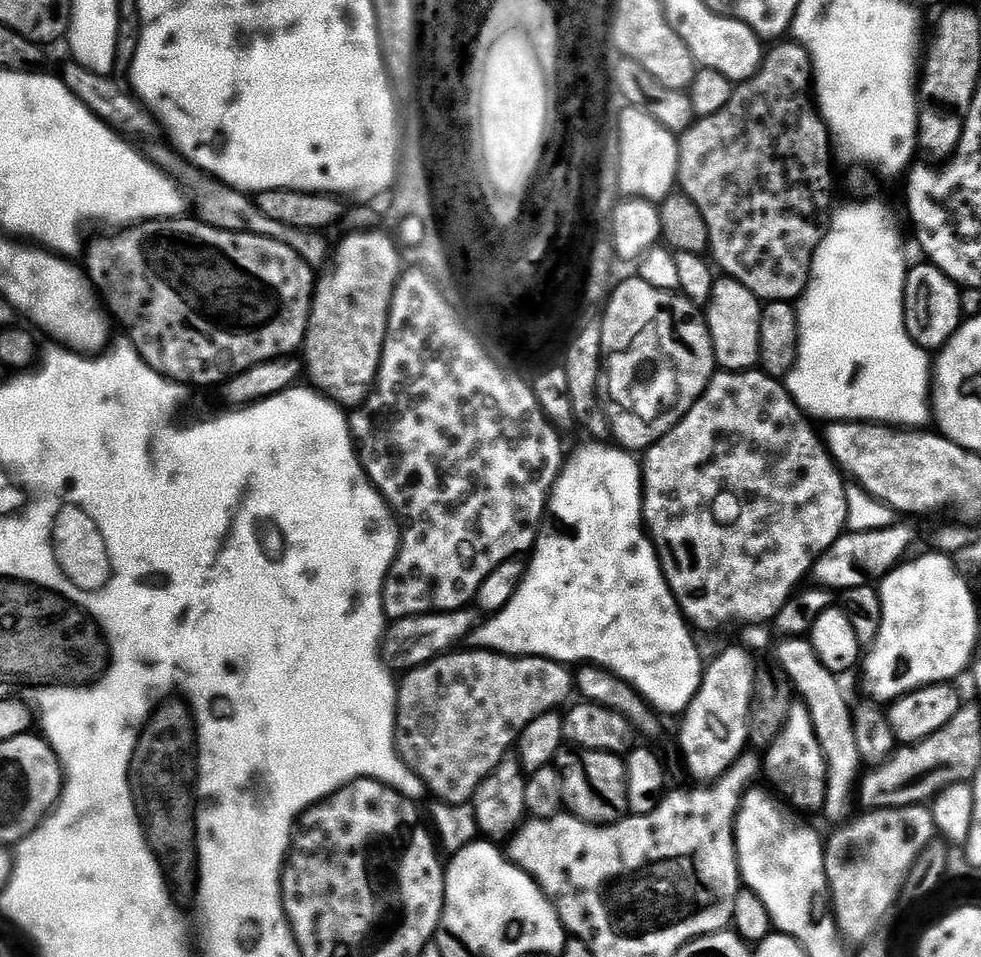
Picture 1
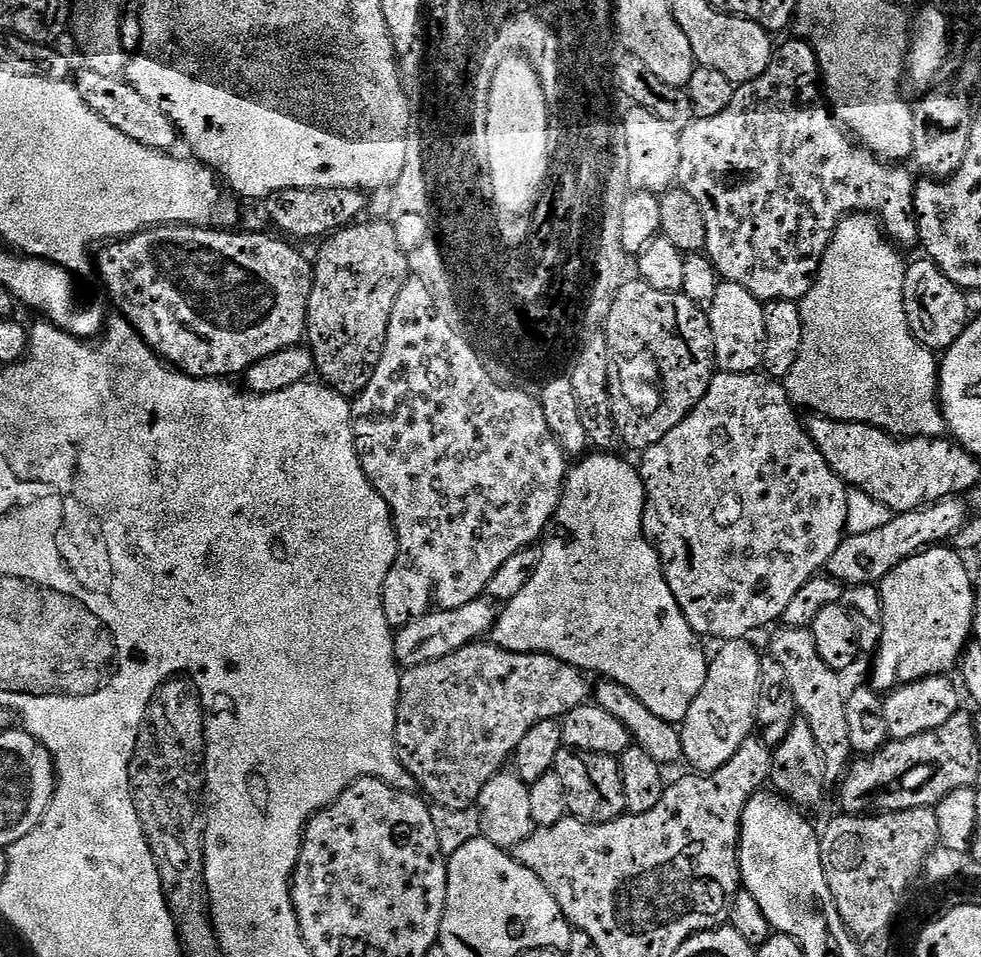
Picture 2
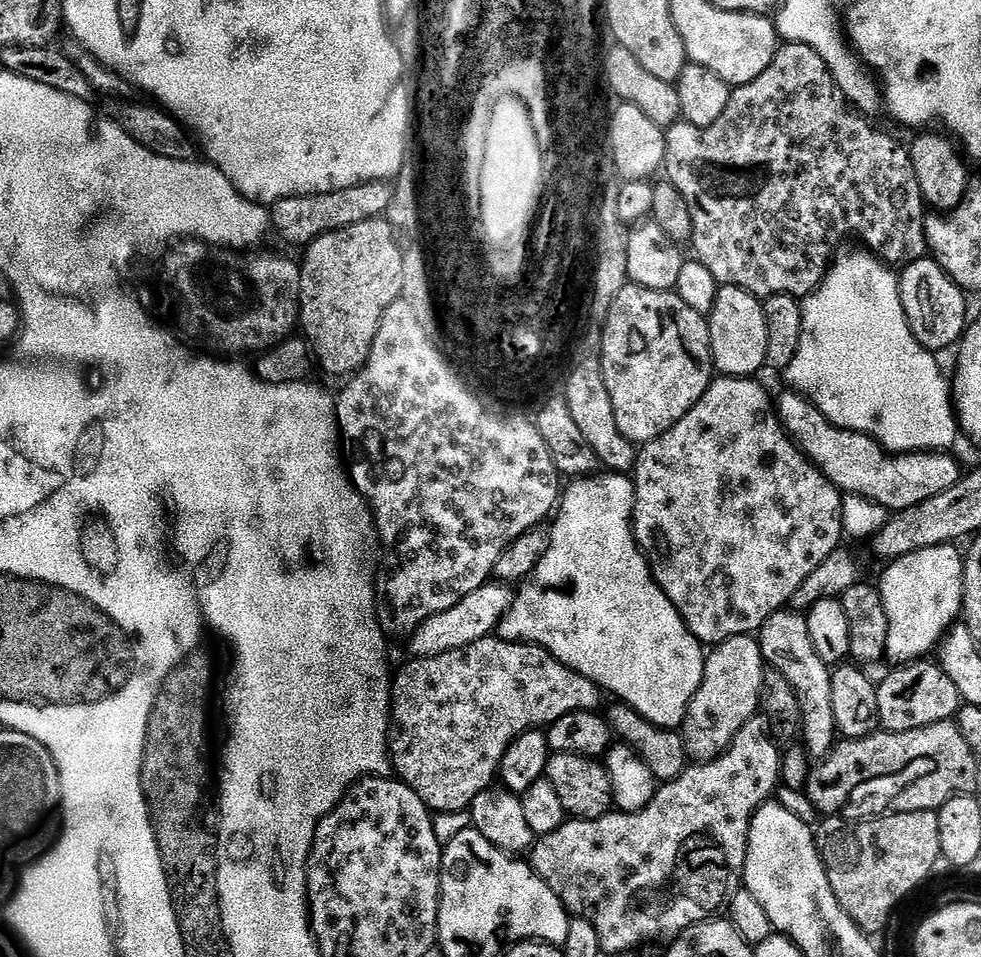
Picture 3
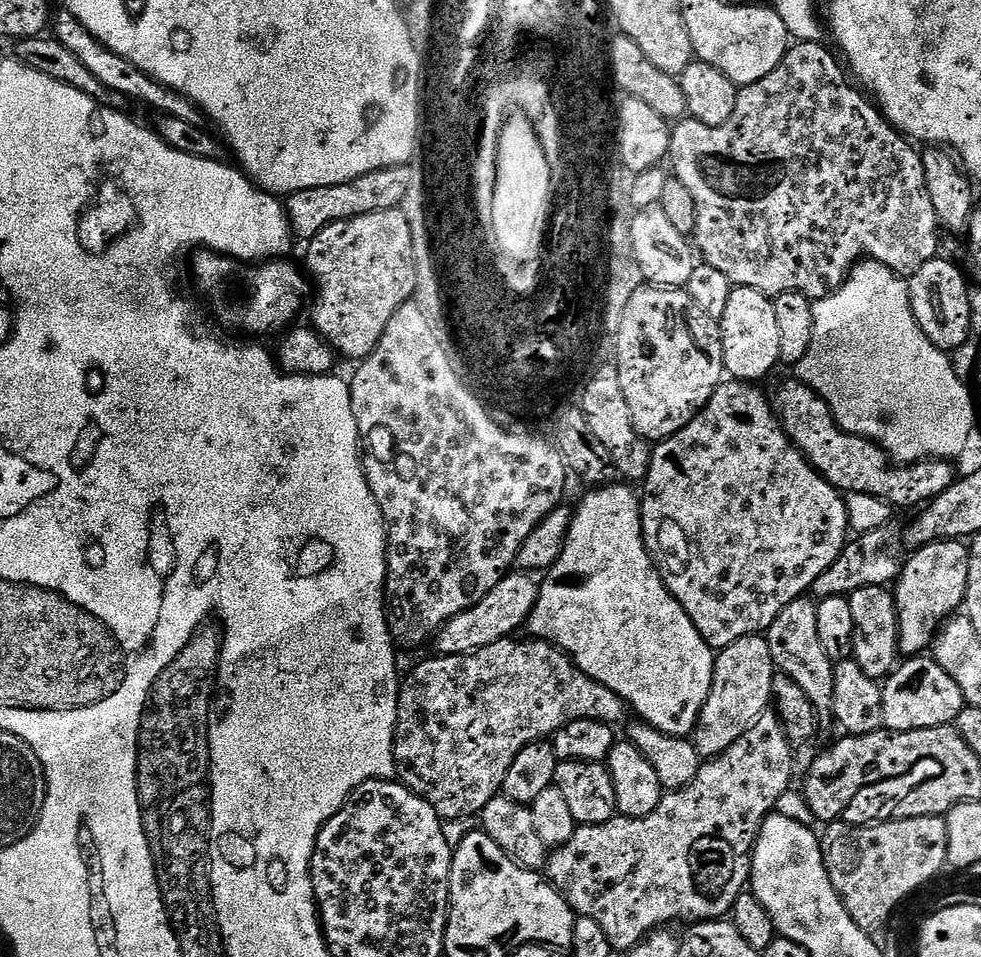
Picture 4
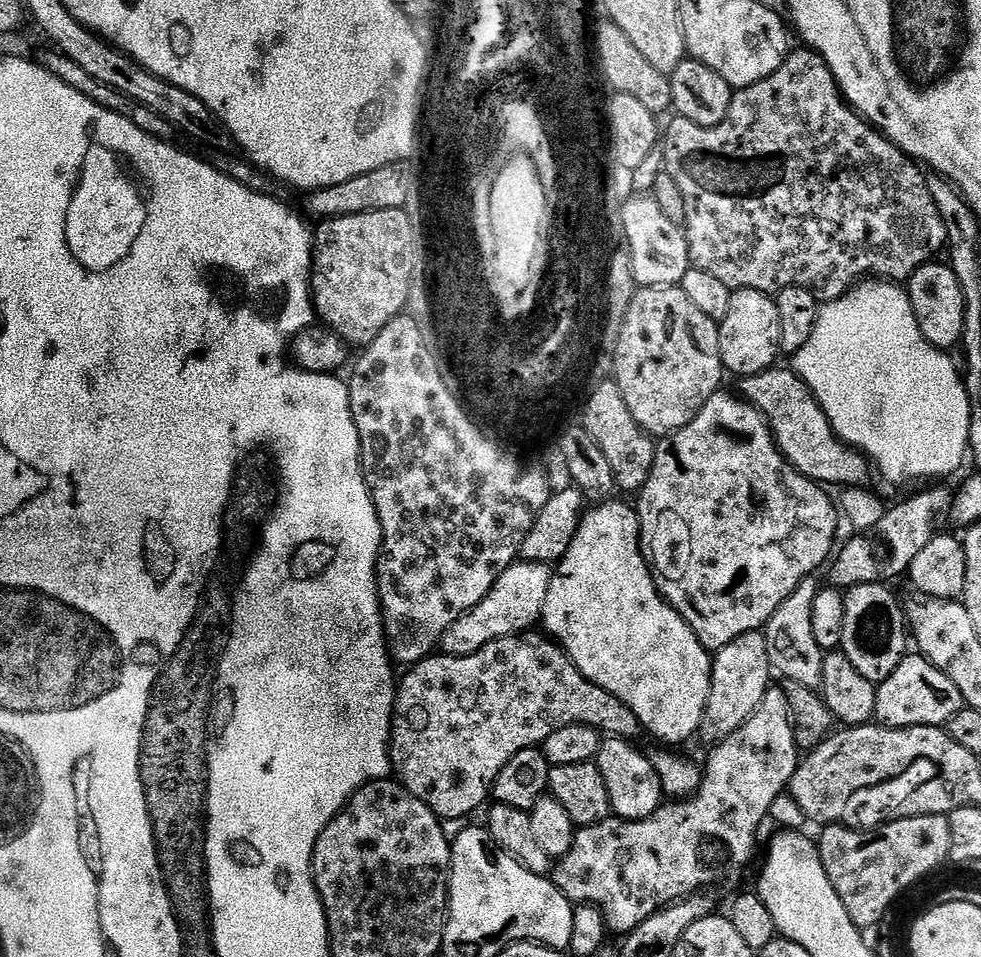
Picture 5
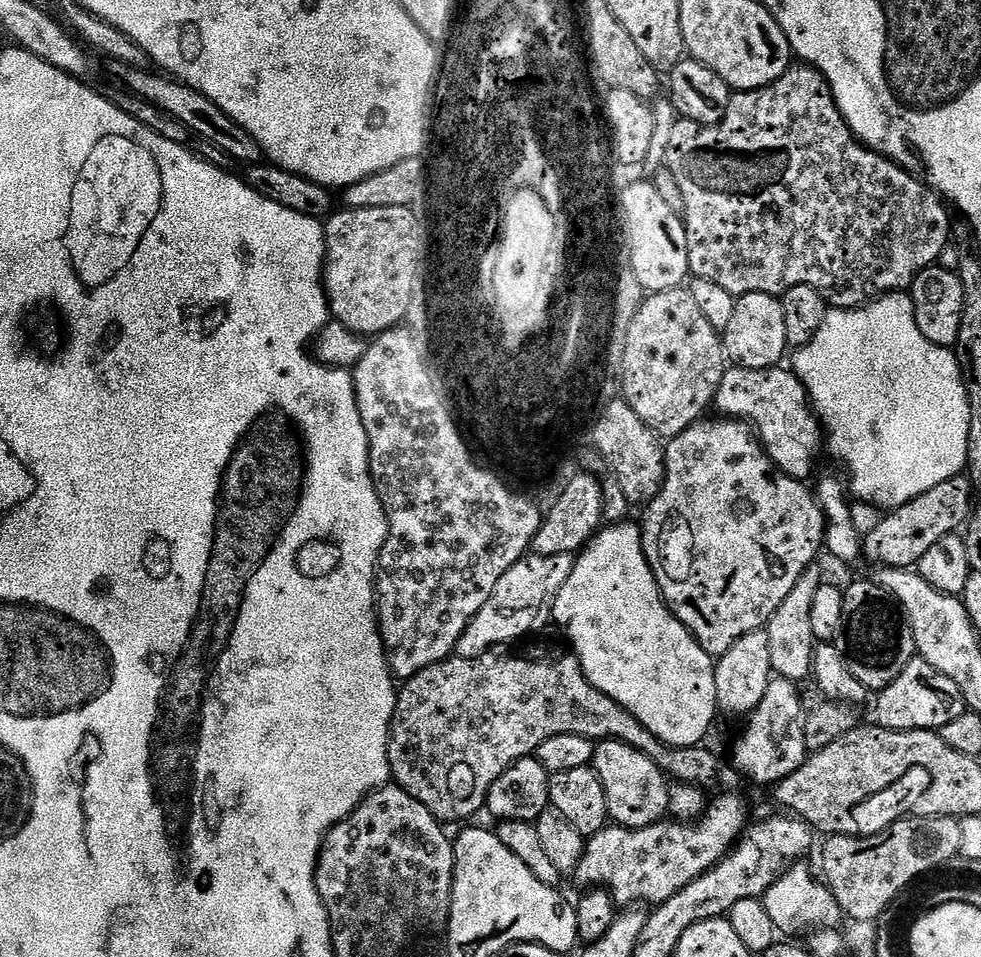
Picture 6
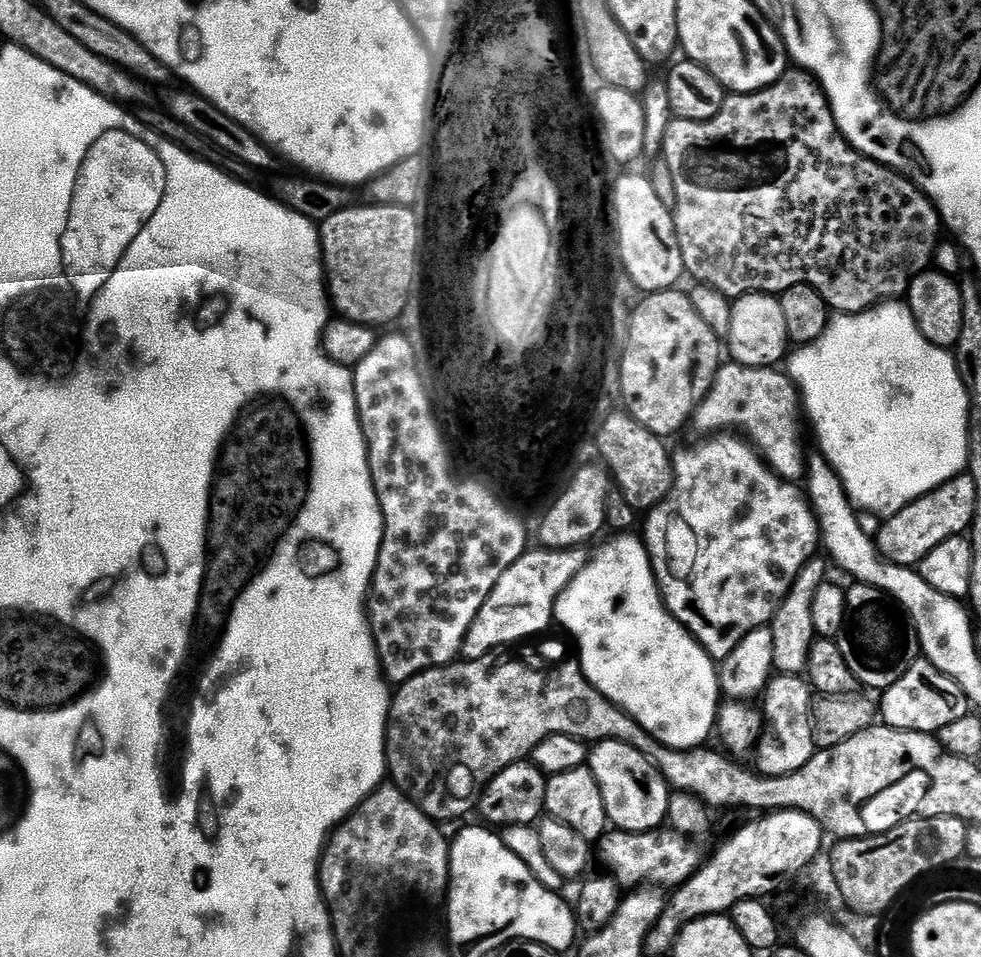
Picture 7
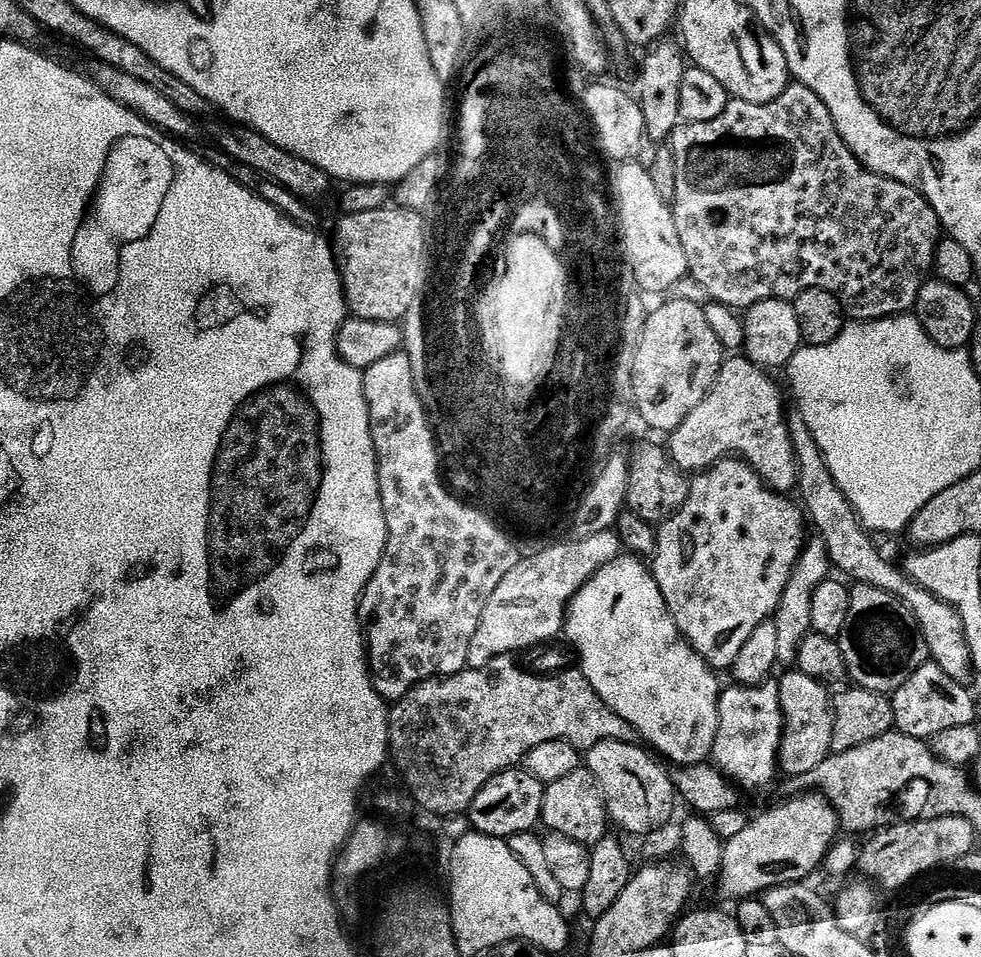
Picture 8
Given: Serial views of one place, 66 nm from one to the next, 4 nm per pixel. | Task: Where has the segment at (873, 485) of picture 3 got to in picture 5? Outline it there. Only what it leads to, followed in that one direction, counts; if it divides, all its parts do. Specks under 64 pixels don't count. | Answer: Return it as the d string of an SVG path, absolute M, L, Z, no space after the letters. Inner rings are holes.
M773 366L766 369L765 372L743 377L739 381L739 395L748 403L753 404L768 419L768 425L772 427L772 437L776 439L781 454L806 478L815 480L821 486L840 484L841 489L865 487L868 484L868 468L870 472L868 457L863 452L856 451L855 448L849 448L844 441L837 440L836 434L832 431L830 422L822 410L822 406L816 401L816 395L810 390L810 386L806 386L804 379L791 367L780 367Z

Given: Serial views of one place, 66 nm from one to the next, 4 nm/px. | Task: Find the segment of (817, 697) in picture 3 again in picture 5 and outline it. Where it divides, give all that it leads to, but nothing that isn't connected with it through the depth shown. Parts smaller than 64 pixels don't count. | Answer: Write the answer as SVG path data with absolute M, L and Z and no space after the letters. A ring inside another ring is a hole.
M815 575L805 578L794 590L794 594L790 594L790 598L786 598L786 602L782 602L778 610L774 610L762 631L773 669L779 675L781 672L784 680L802 682L802 686L819 689L826 652L818 646L818 641L814 638L814 598L822 587L821 581L816 579Z

